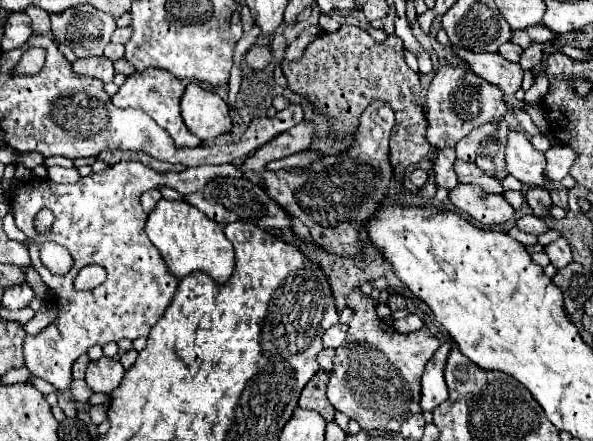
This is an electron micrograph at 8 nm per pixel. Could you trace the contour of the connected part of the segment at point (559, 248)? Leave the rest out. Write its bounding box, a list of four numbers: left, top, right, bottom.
[543,238,571,270]

